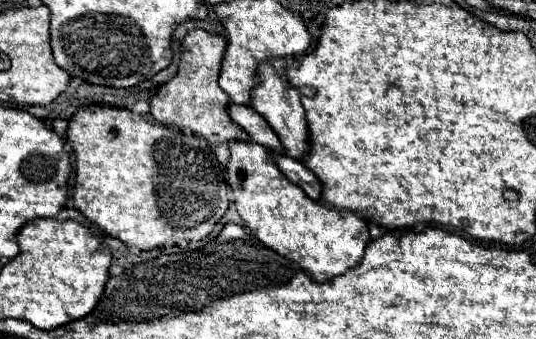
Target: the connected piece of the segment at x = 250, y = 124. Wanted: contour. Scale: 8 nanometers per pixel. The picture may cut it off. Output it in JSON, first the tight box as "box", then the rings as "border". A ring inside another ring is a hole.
{"box":[227,102,283,152],"border":[[[231,102],[227,108],[227,114],[231,116],[231,120],[235,124],[239,124],[253,138],[253,142],[257,142],[269,150],[283,152],[283,146],[281,146],[277,134],[271,130],[271,126],[265,122],[265,118],[261,114],[257,114],[251,106]]]}

